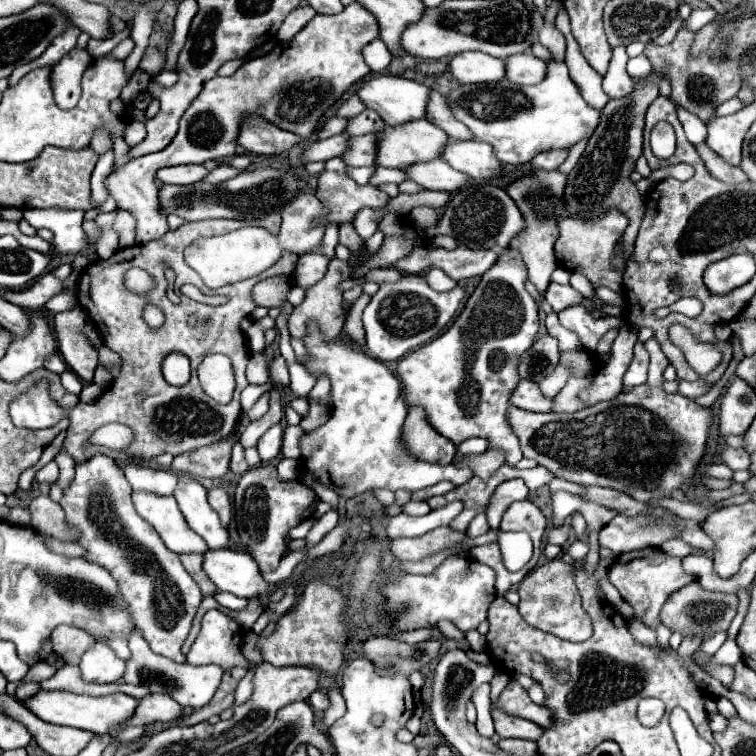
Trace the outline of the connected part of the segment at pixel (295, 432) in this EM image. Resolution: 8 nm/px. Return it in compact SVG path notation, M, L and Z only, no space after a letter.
M287 426L285 434L283 434L283 448L281 454L285 458L299 458L301 450L299 450L299 438L301 438L303 430L299 426Z

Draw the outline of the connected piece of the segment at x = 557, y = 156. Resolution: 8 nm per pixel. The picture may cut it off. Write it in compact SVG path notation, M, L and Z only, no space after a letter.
M553 150L553 152L541 152L537 154L533 160L531 160L531 166L533 168L539 168L539 170L557 170L563 160L567 158L567 150Z

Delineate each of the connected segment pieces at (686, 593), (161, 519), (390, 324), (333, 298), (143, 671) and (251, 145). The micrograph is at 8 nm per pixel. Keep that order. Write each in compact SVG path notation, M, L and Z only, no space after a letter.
M697 582L687 584L679 592L675 592L661 610L661 622L669 630L677 630L683 636L713 636L713 632L727 630L731 620L737 614L739 598L735 594L723 594L723 592L705 592Z
M133 492L133 504L141 518L145 518L163 538L165 546L175 554L205 554L209 546L195 534L181 514L173 496L149 496L147 492Z
M405 274L399 282L391 284L381 284L379 288L379 294L375 294L369 302L369 306L365 308L363 312L363 326L365 326L365 332L367 332L367 348L371 352L373 358L381 360L381 362L389 362L389 360L399 360L403 358L407 352L415 350L417 346L423 346L427 342L431 342L433 338L437 338L445 328L447 324L453 320L455 312L459 310L461 302L465 298L465 286L457 284L453 290L449 292L435 292L431 290L431 286L425 282L423 276L419 274Z
M331 260L329 266L327 266L327 274L323 280L319 280L315 286L311 286L305 294L305 300L293 308L291 316L289 316L289 332L293 338L305 338L307 334L307 324L309 322L315 322L321 336L325 336L325 340L335 340L341 330L343 330L343 322L345 322L345 310L343 310L343 294L337 290L339 282L341 280L347 280L350 278L353 268L351 268L351 262L341 262L341 260Z
M133 632L131 642L131 656L125 660L127 668L123 674L123 680L127 684L139 684L139 686L147 686L151 692L165 692L169 696L173 696L179 704L199 710L205 704L209 704L211 696L217 692L219 684L221 684L221 676L223 676L223 668L219 666L191 666L191 664L177 664L165 656L157 656L151 652L147 640L139 634Z
M249 116L249 120L245 120L241 128L241 136L237 144L241 144L247 152L271 156L271 154L287 152L299 142L301 142L301 136L283 132L281 128L261 120L259 116Z

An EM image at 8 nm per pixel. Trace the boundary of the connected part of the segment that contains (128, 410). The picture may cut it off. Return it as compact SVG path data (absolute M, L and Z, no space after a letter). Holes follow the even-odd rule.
M267 216L267 218L260 220L245 220L245 222L235 219L187 222L185 226L177 228L177 230L171 230L157 240L119 250L119 254L113 256L109 262L99 260L95 264L89 264L79 278L77 300L79 300L81 308L89 314L89 318L95 322L95 326L99 328L103 344L109 346L113 352L117 352L121 356L121 360L123 360L121 372L113 380L113 384L109 384L109 388L103 392L101 398L97 398L91 404L79 402L77 406L73 406L69 410L65 410L63 406L59 406L51 398L47 380L37 380L31 388L21 392L9 404L13 424L19 426L19 428L49 428L51 424L59 422L61 418L69 418L71 426L67 430L63 448L75 462L85 462L95 454L105 454L105 456L109 456L117 462L149 460L149 458L155 458L155 456L165 454L165 452L169 452L173 456L179 456L179 454L193 452L197 448L203 448L203 446L209 446L209 444L215 444L215 442L221 442L223 438L227 438L227 434L235 430L239 414L241 414L239 394L249 384L247 378L245 378L249 348L247 348L247 340L245 340L245 334L241 332L239 324L257 306L257 304L253 304L251 290L261 280L261 276L251 278L251 280L243 280L243 282L237 282L237 284L229 284L225 288L219 288L215 294L223 294L223 296L229 298L223 306L205 306L205 304L199 304L199 302L195 302L187 296L181 296L181 302L175 306L175 304L169 302L169 298L165 294L167 286L165 286L163 268L165 266L173 268L175 274L177 274L177 280L181 280L181 286L187 284L187 282L199 286L199 276L183 260L183 250L191 242L195 242L197 238L227 234L227 232L233 232L241 226L263 226L271 234L277 234L279 226L281 226L281 216ZM133 266L141 266L151 276L155 276L157 288L149 294L149 298L137 296L137 294L133 294L125 288L123 274ZM147 300L161 306L161 310L165 314L165 324L157 330L149 328L147 322L141 316ZM189 314L199 316L197 326L187 324L185 318ZM173 350L183 352L191 360L191 380L181 388L175 388L175 386L167 384L163 374L161 374L161 362ZM213 352L227 354L231 358L231 364L233 364L233 370L235 370L237 386L235 386L233 400L229 404L217 404L215 400L207 398L207 394L201 390L199 380L197 380L199 362L207 354L213 354ZM107 422L121 422L121 424L127 424L129 428L133 428L135 440L133 440L131 448L127 448L125 452L115 452L115 450L109 450L105 446L89 446L89 448L85 446L85 440L99 426L103 426Z

